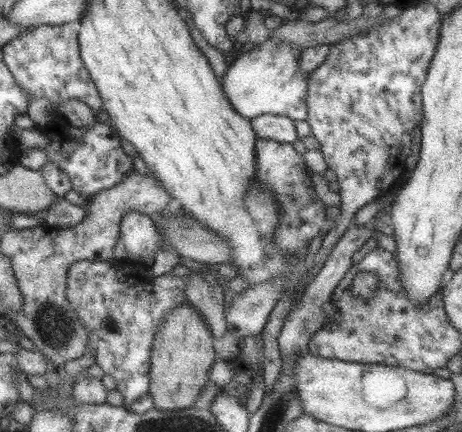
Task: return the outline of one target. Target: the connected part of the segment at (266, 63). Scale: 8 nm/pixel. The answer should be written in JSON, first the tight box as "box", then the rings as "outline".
{"box":[219,40,308,120],"outline":[[[267,40],[238,59],[231,61],[226,74],[219,79],[226,98],[240,116],[248,119],[261,114],[284,116],[294,120],[308,118],[308,77],[298,71],[302,48],[294,48],[283,42]]]}

